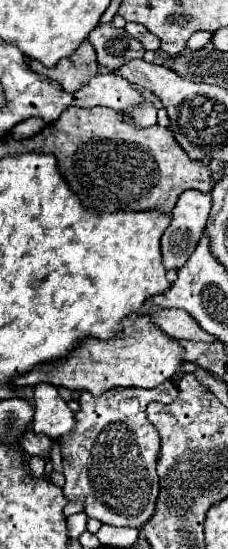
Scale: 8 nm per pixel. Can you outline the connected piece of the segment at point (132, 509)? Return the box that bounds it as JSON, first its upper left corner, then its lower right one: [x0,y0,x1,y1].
[59,381,177,529]

